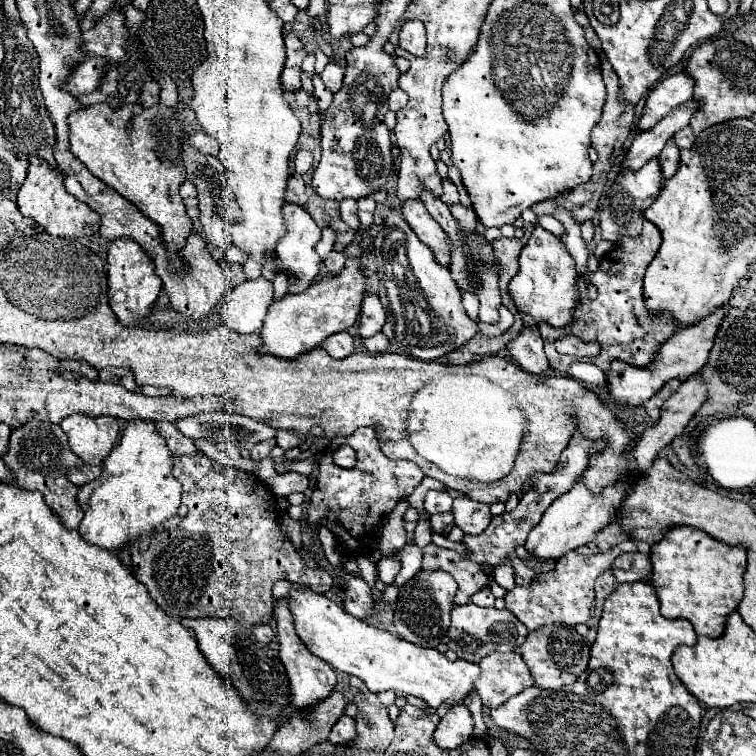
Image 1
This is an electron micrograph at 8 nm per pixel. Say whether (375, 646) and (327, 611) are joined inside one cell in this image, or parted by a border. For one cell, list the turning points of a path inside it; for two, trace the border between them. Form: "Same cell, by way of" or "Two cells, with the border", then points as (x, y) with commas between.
Same cell, by way of (352, 635)

